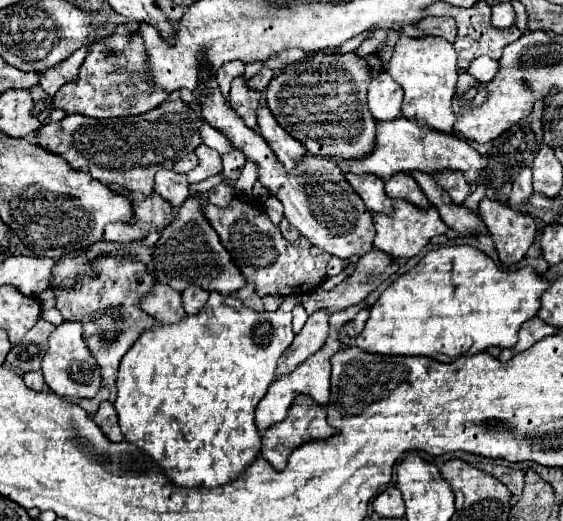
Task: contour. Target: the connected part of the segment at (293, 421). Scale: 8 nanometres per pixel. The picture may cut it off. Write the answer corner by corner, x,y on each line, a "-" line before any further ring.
300,394
292,402
286,420
282,420
282,422
270,426
268,430
264,430
264,434
262,434
262,450
260,452
262,452
262,458
266,462
270,462
270,466
276,472
280,472
280,470
284,470
286,460
292,454
294,448
298,448
298,446
302,446
304,442
310,442
310,440
326,440
326,438
330,438
334,434
336,434
336,430
326,422
324,408
318,402
314,402
312,398

